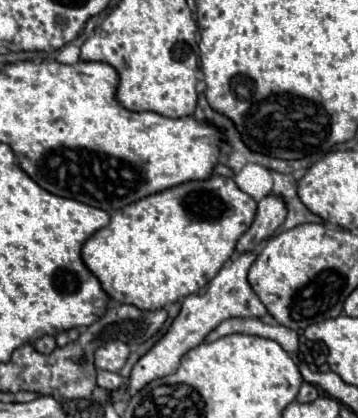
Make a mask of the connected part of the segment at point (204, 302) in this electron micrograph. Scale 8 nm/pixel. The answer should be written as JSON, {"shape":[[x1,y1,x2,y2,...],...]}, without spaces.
{"shape":[[244,252,244,254,234,254,234,258,212,278,212,282,208,284,208,290,204,296,198,294,190,294,186,296,182,310,178,314,178,318,172,322,168,334,148,352,144,354,134,370,132,376,128,378,128,388,130,394,138,392,140,388,144,388,148,382,156,380,156,378,164,378,168,374,174,374,182,356,196,348,200,342,204,342,204,338,224,320,228,318,252,318,252,316,264,316,266,308,260,302,260,298,256,296,256,292,252,290,252,286,248,284,248,268,252,266,252,262,256,260,256,252]]}

